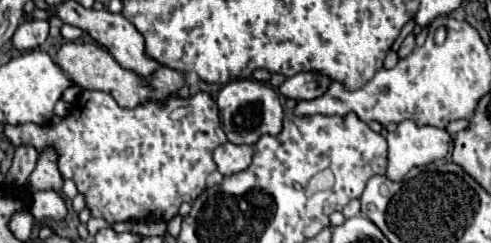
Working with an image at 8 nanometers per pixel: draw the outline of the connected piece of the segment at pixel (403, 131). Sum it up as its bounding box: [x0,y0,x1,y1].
[387,119,453,181]

